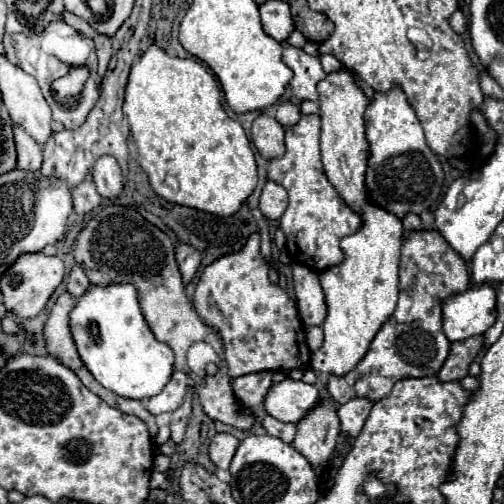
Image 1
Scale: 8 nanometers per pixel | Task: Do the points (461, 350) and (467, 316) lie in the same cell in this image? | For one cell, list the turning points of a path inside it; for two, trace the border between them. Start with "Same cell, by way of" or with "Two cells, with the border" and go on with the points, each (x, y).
Two cells, with the border (451, 342), (465, 341), (470, 337), (475, 337), (476, 335), (484, 334)

